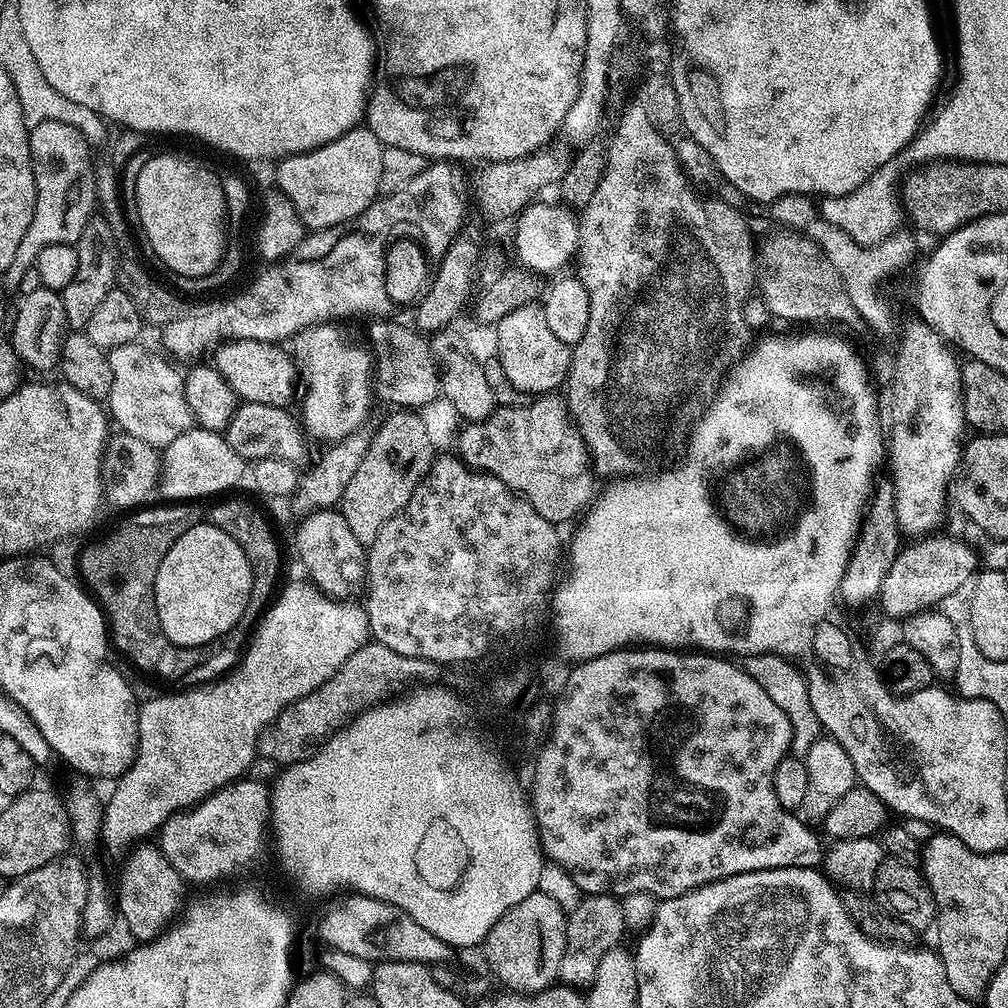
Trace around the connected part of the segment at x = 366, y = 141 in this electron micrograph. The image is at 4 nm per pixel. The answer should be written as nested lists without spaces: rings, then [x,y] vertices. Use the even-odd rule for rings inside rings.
[[[357,126],[334,142],[323,144],[313,152],[283,157],[275,165],[275,187],[298,210],[305,229],[333,228],[360,216],[381,195],[382,154],[385,145],[367,126]]]

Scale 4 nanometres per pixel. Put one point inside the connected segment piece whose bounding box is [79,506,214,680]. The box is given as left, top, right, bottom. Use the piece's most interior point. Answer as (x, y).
(122, 568)

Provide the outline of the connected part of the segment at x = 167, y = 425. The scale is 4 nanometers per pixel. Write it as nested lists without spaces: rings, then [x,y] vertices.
[[[140,342],[118,346],[108,352],[110,370],[114,370],[114,386],[106,401],[107,411],[121,433],[151,444],[157,450],[168,447],[178,434],[193,427],[190,406],[186,406],[184,378],[181,369],[167,364],[160,356],[155,356]]]

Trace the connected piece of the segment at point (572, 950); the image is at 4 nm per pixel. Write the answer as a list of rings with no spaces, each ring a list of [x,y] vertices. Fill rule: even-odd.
[[[585,895],[581,905],[567,913],[567,917],[566,950],[562,954],[559,979],[568,986],[588,986],[598,971],[598,962],[602,962],[602,957],[623,941],[620,939],[626,933],[626,908],[613,895]]]

